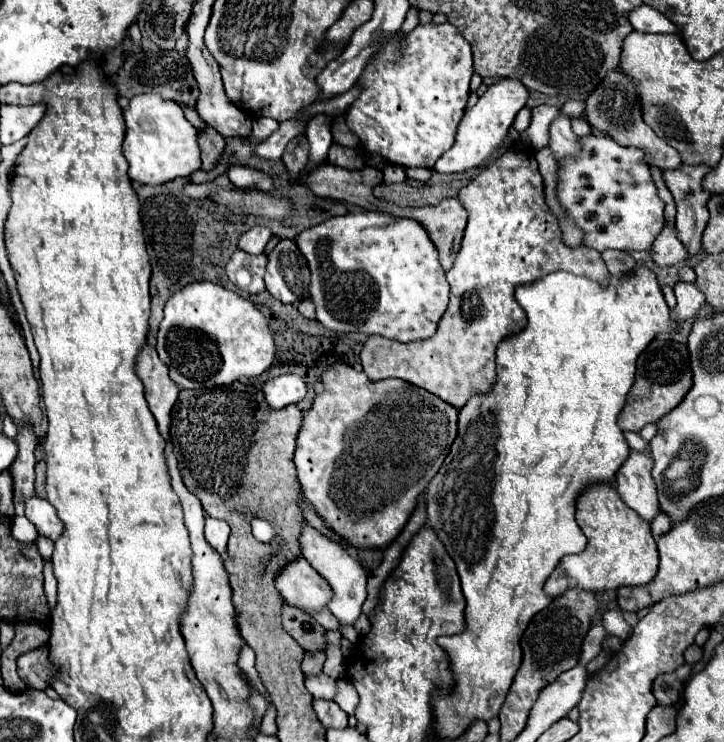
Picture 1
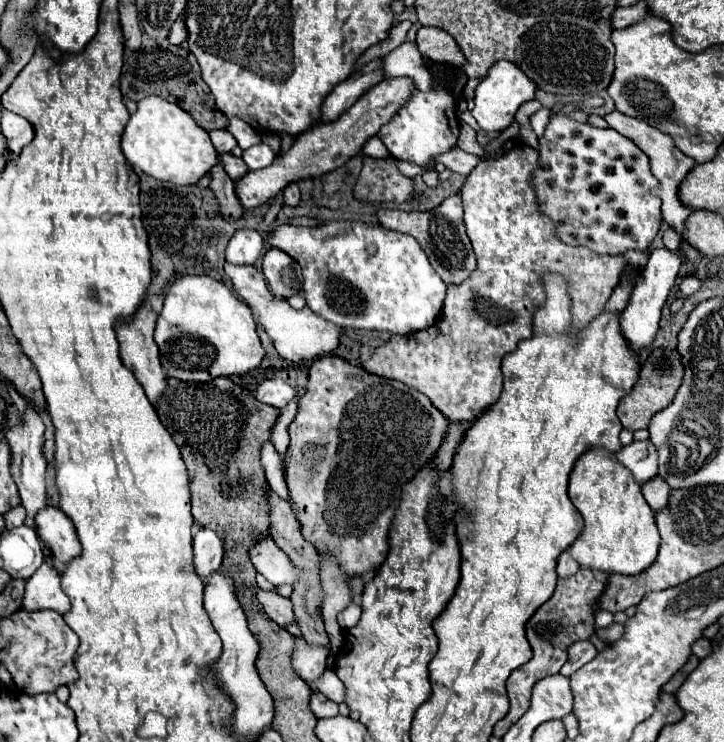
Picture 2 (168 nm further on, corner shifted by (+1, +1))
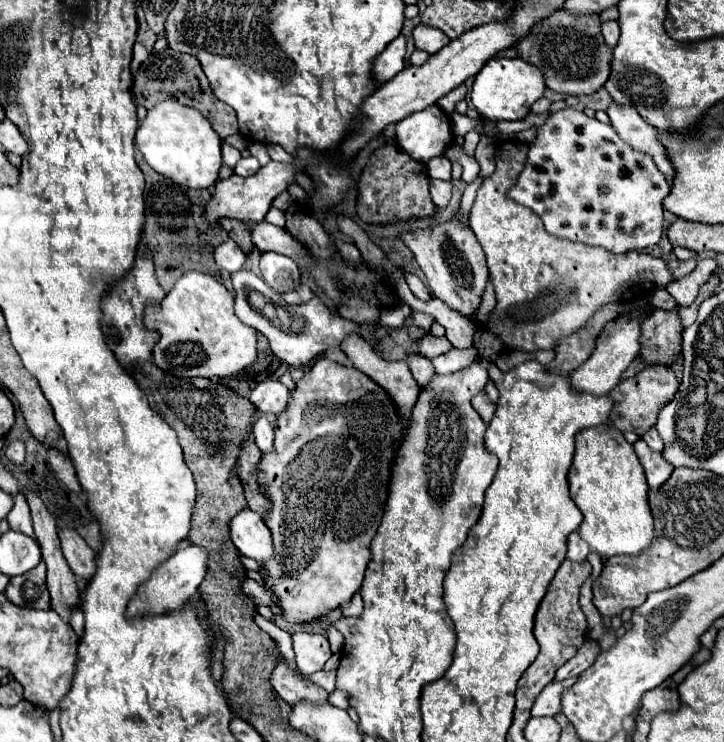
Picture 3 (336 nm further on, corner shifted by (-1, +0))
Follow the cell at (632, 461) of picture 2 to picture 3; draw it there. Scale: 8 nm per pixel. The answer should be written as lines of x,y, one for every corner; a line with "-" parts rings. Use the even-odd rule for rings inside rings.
650,427
644,435
642,435
642,439
650,445
650,449
654,449
654,451
662,451
662,447
664,447
664,443
662,443
662,437
658,435
658,431
656,431
656,427

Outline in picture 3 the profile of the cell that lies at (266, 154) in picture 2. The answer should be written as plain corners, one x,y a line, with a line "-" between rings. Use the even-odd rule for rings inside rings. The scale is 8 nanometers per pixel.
244,155
244,157
236,163
234,173
240,175
240,177
250,177
250,175
254,175
258,169
260,169
258,159
254,159
252,155

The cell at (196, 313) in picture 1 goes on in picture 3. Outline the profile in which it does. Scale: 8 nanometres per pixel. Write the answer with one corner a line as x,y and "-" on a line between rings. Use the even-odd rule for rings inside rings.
184,273
156,307
146,309
144,325
160,335
152,347
154,363
176,377
222,379
256,359
256,331
238,319
232,293
212,275

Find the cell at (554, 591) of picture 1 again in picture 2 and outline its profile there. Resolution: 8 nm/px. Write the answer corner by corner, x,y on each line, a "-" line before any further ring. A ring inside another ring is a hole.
566,550
560,558
558,558
558,566
556,566
556,574
558,574
558,578
570,578
576,570
578,570
580,566
578,564
574,564
572,562
572,558
570,558
570,552

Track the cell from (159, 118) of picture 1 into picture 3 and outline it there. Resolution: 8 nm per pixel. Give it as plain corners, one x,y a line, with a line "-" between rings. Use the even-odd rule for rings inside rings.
172,99
158,103
142,121
136,133
136,145
154,171
172,179
174,183
180,183
182,187
208,189
218,181
222,167
220,137
208,119
194,107
180,105

